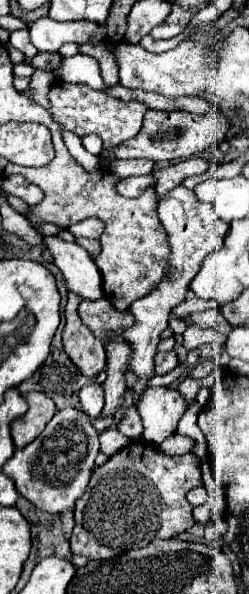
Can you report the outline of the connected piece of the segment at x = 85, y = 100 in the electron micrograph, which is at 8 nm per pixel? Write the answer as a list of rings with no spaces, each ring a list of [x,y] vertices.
[[[54,82],[50,92],[48,92],[48,100],[52,104],[52,118],[58,120],[58,124],[66,130],[76,132],[78,136],[86,136],[86,134],[98,134],[104,142],[102,152],[108,152],[110,148],[116,148],[118,144],[122,144],[124,140],[132,138],[134,134],[138,134],[140,126],[142,126],[142,116],[148,110],[146,104],[142,102],[122,102],[118,98],[110,98],[108,94],[94,90],[86,84],[68,84],[68,82]]]

